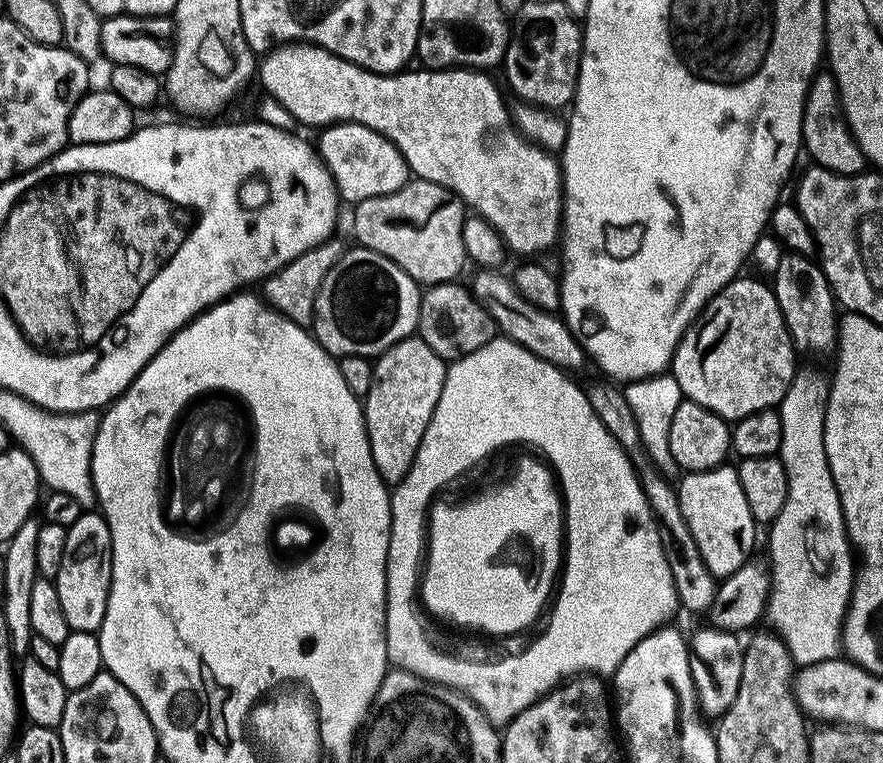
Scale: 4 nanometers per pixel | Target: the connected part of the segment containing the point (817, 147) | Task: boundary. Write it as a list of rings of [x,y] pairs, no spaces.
[[[831,71],[817,72],[808,88],[802,118],[802,148],[807,155],[808,152],[812,155],[813,165],[831,172],[837,172],[843,176],[859,176],[865,171],[864,152],[858,146],[852,128],[848,125],[844,108],[840,104],[838,82],[833,78]]]

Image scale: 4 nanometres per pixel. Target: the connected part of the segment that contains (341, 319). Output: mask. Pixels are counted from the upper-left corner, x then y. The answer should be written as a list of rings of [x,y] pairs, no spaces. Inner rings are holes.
[[[349,247],[340,261],[326,274],[316,295],[316,314],[312,318],[310,331],[317,342],[334,357],[367,356],[375,358],[390,346],[413,335],[420,326],[421,285],[416,283],[406,270],[402,270],[390,258],[369,248]]]

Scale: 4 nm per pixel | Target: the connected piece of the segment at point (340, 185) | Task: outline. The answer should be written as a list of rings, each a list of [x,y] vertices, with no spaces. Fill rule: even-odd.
[[[329,124],[323,129],[318,143],[320,157],[324,165],[332,172],[336,190],[341,201],[349,205],[361,204],[366,198],[378,198],[386,194],[394,194],[407,184],[410,179],[410,169],[402,154],[382,134],[370,130],[361,124]]]

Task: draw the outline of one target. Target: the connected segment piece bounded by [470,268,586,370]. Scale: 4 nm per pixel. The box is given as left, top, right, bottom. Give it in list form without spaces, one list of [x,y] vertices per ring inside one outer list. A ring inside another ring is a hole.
[[[496,268],[477,271],[477,276],[470,283],[470,291],[480,305],[496,320],[497,329],[515,344],[521,344],[538,358],[550,362],[561,370],[580,368],[586,362],[583,345],[576,339],[575,333],[568,328],[559,315],[547,312],[532,304],[516,288],[511,275],[503,276]]]

